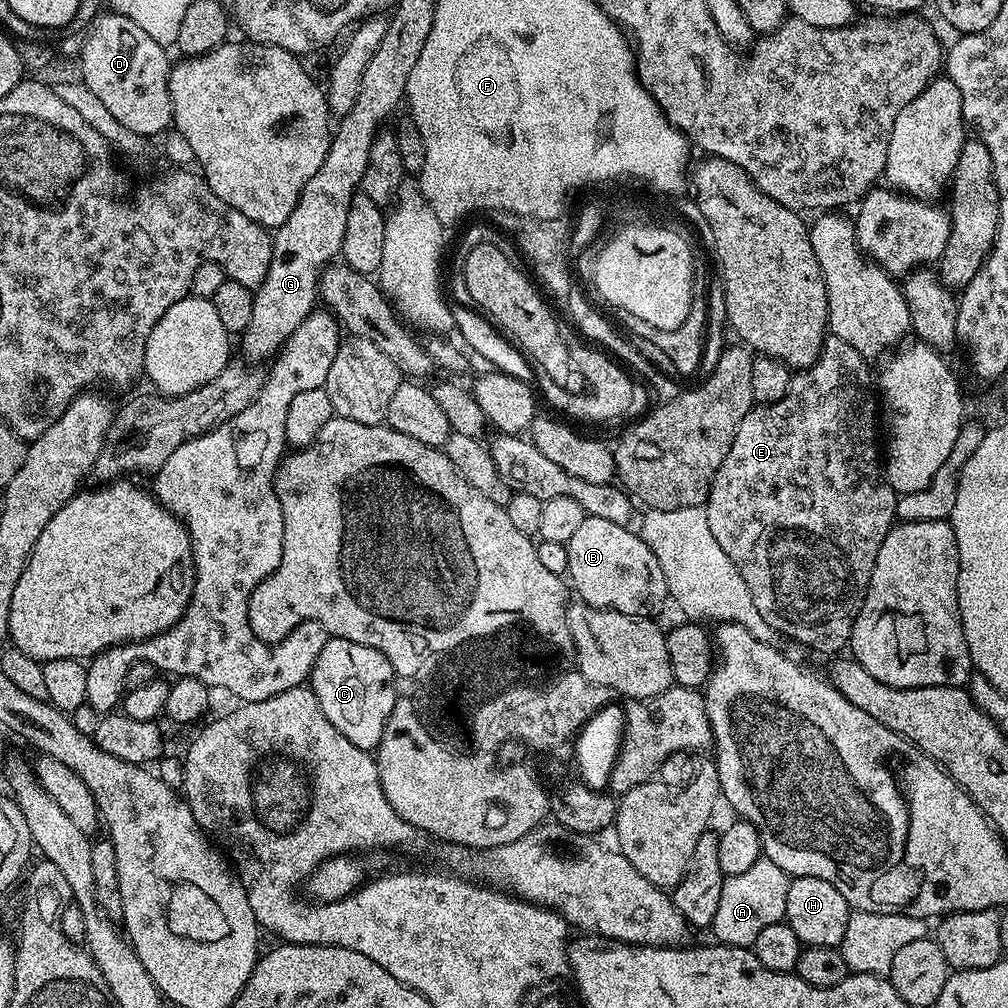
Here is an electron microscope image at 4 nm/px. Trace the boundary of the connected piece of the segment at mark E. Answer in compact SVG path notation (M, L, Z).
M831 334L825 335L818 359L811 367L793 375L782 399L772 404L754 406L746 418L742 418L738 434L734 434L731 442L730 454L726 454L726 458L722 458L722 466L718 466L706 505L710 531L714 533L714 538L718 538L718 546L726 550L726 558L730 558L738 574L742 574L742 582L746 582L746 590L750 590L750 598L762 620L776 628L779 635L786 635L814 650L825 650L828 654L834 654L843 647L845 649L851 643L853 622L858 618L858 610L864 601L878 550L882 550L882 542L896 520L898 493L884 477L880 441L876 438L878 400L873 389L872 392L870 390L868 368L870 366L864 356L858 354L858 350L848 342Z

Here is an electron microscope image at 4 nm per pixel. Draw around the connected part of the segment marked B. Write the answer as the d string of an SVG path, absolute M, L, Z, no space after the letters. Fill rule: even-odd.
M585 516L574 538L567 544L570 562L566 573L581 601L592 608L609 608L627 616L651 617L669 599L666 578L658 558L631 527Z

